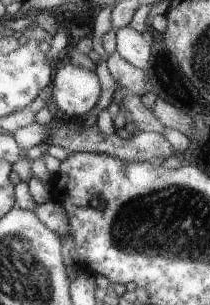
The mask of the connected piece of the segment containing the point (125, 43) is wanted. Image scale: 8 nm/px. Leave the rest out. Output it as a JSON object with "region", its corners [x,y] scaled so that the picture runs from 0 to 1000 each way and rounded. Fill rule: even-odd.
{"region":[[[624,85],[567,92],[552,108],[552,164],[567,180],[662,226],[695,226],[729,161],[695,125]]]}

